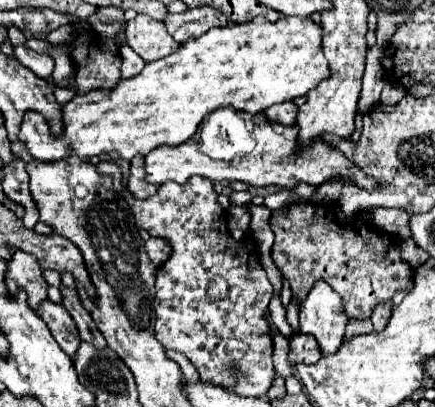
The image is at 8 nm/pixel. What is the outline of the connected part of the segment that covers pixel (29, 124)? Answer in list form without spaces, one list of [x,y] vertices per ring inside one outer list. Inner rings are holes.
[[[257,16],[245,24],[215,28],[199,38],[189,38],[189,42],[183,42],[175,54],[155,62],[147,62],[139,76],[119,80],[115,90],[91,90],[83,96],[75,96],[63,106],[65,132],[59,138],[51,136],[47,120],[41,114],[27,112],[21,124],[19,140],[25,142],[31,156],[41,162],[61,160],[67,158],[67,154],[91,158],[109,152],[119,152],[121,158],[131,160],[135,154],[145,156],[161,144],[183,144],[195,134],[199,122],[221,106],[233,106],[235,110],[257,114],[265,112],[265,108],[273,104],[307,96],[307,92],[317,88],[321,80],[329,78],[329,66],[323,54],[321,34],[321,26],[315,24],[311,18],[295,16],[281,16],[275,24],[269,22],[265,16]]]

